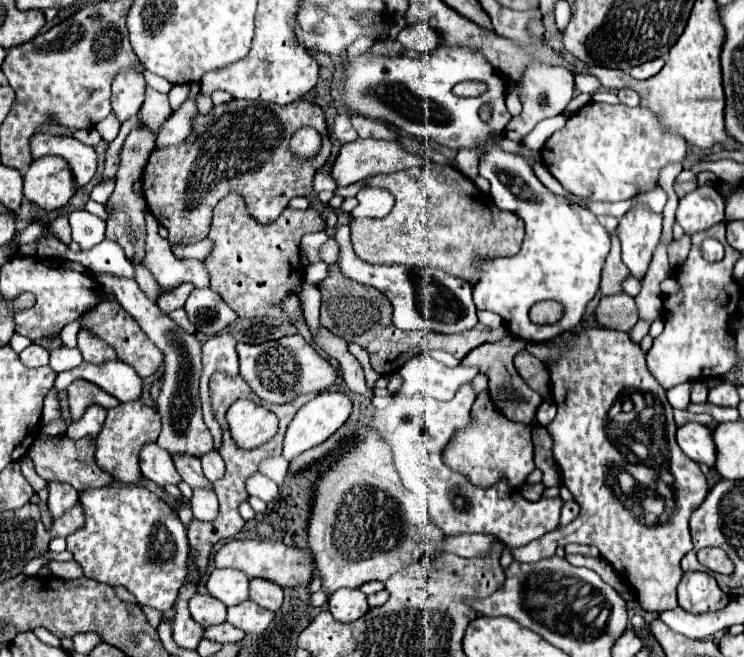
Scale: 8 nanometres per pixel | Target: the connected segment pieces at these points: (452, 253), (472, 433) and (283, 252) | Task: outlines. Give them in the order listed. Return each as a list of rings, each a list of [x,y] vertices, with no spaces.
[[[426,163],[406,171],[382,173],[368,179],[368,185],[388,189],[396,205],[380,219],[353,218],[352,245],[360,259],[376,265],[418,265],[440,267],[468,283],[476,281],[470,273],[474,255],[510,257],[520,251],[524,241],[524,221],[508,211],[500,211],[492,199],[450,165]]]
[[[482,391],[476,397],[476,403],[472,407],[474,425],[458,431],[450,443],[444,449],[444,461],[454,471],[462,471],[472,483],[478,483],[482,487],[488,487],[496,483],[500,477],[506,477],[508,483],[516,489],[520,489],[526,483],[526,477],[536,469],[534,465],[534,447],[530,439],[530,425],[512,423],[506,417],[502,417],[486,391]]]
[[[226,195],[218,207],[214,207],[208,233],[208,239],[214,243],[210,255],[204,259],[204,267],[210,275],[210,289],[216,291],[242,319],[274,317],[294,325],[294,319],[290,319],[280,305],[290,295],[296,295],[296,287],[304,281],[306,269],[300,261],[298,245],[306,233],[324,229],[326,219],[312,207],[304,211],[286,207],[274,223],[262,225],[246,211],[242,195]]]

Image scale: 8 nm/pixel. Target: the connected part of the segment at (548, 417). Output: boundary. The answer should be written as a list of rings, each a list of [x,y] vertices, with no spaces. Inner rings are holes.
[[[544,401],[544,403],[540,405],[538,413],[536,413],[536,419],[538,419],[540,425],[548,425],[548,423],[554,419],[554,415],[556,415],[554,403],[552,403],[552,401]]]

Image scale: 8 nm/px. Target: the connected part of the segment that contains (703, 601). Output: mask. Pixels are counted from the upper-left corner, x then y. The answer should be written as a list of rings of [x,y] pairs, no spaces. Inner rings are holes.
[[[684,573],[678,585],[678,603],[690,613],[706,613],[726,607],[728,595],[708,573]]]

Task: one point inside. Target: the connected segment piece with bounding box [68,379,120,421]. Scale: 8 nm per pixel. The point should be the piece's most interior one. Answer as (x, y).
(81, 394)

